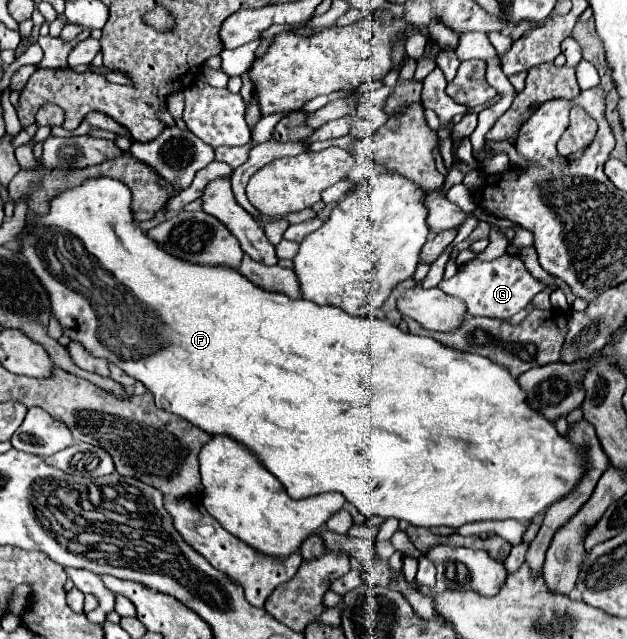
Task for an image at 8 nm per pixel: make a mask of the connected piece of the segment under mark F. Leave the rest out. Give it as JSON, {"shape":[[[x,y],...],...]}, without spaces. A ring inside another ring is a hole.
{"shape":[[[106,176],[88,178],[80,186],[58,192],[50,200],[48,214],[30,214],[32,220],[28,220],[26,228],[16,236],[20,246],[18,254],[26,260],[26,266],[34,272],[34,276],[38,276],[40,284],[46,286],[52,318],[60,322],[62,334],[74,342],[80,342],[86,352],[114,362],[128,376],[140,380],[152,392],[158,408],[188,420],[210,436],[228,436],[248,448],[260,460],[260,464],[280,480],[290,498],[300,500],[322,492],[340,492],[366,519],[380,516],[406,520],[422,528],[460,528],[462,524],[476,520],[514,518],[518,522],[528,522],[552,502],[570,494],[576,482],[582,478],[582,452],[574,448],[570,440],[560,436],[552,422],[538,416],[538,412],[534,412],[524,402],[524,390],[518,386],[518,382],[510,376],[506,368],[490,362],[484,356],[466,354],[444,346],[434,338],[402,332],[388,320],[350,316],[336,306],[318,306],[304,298],[290,300],[288,296],[282,296],[282,292],[266,292],[264,288],[258,288],[256,284],[246,280],[246,276],[232,268],[190,264],[186,260],[178,260],[176,256],[166,254],[166,250],[162,250],[158,242],[150,240],[148,234],[140,230],[140,224],[134,220],[130,200],[132,192],[120,180],[112,180]]]}

